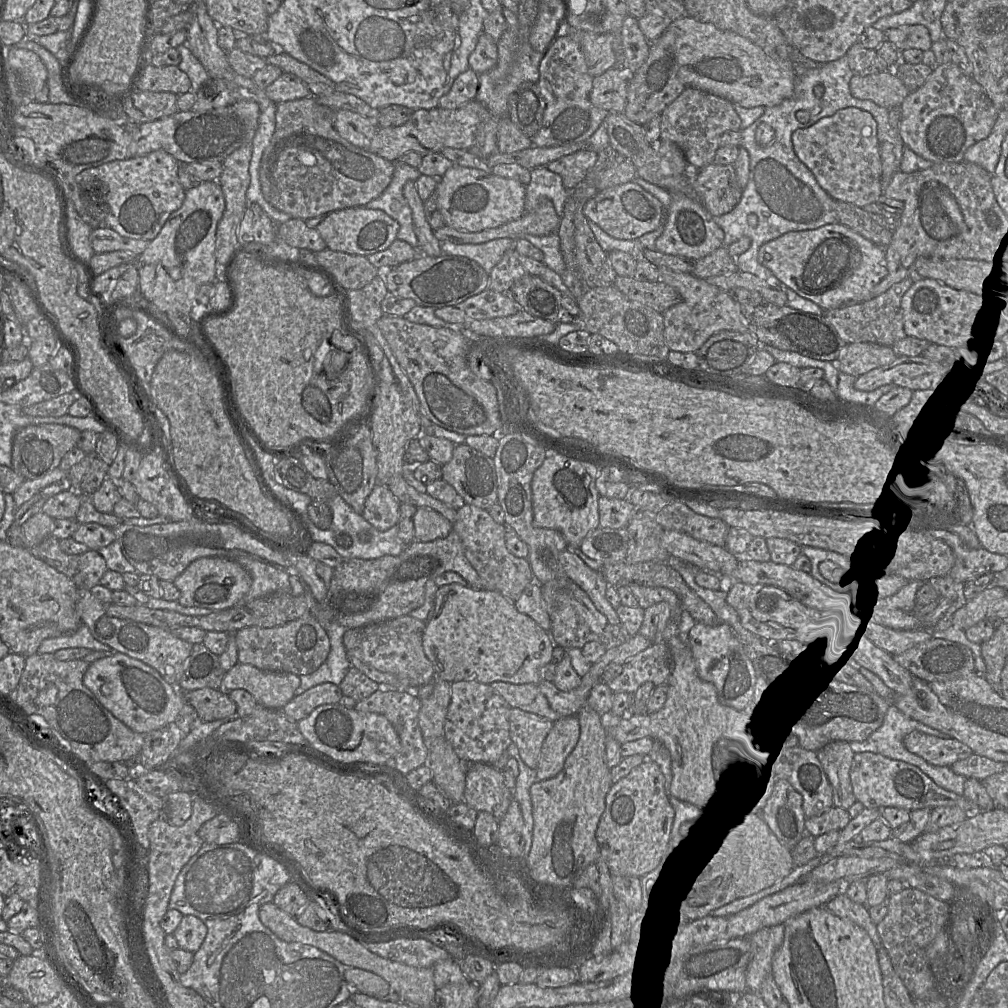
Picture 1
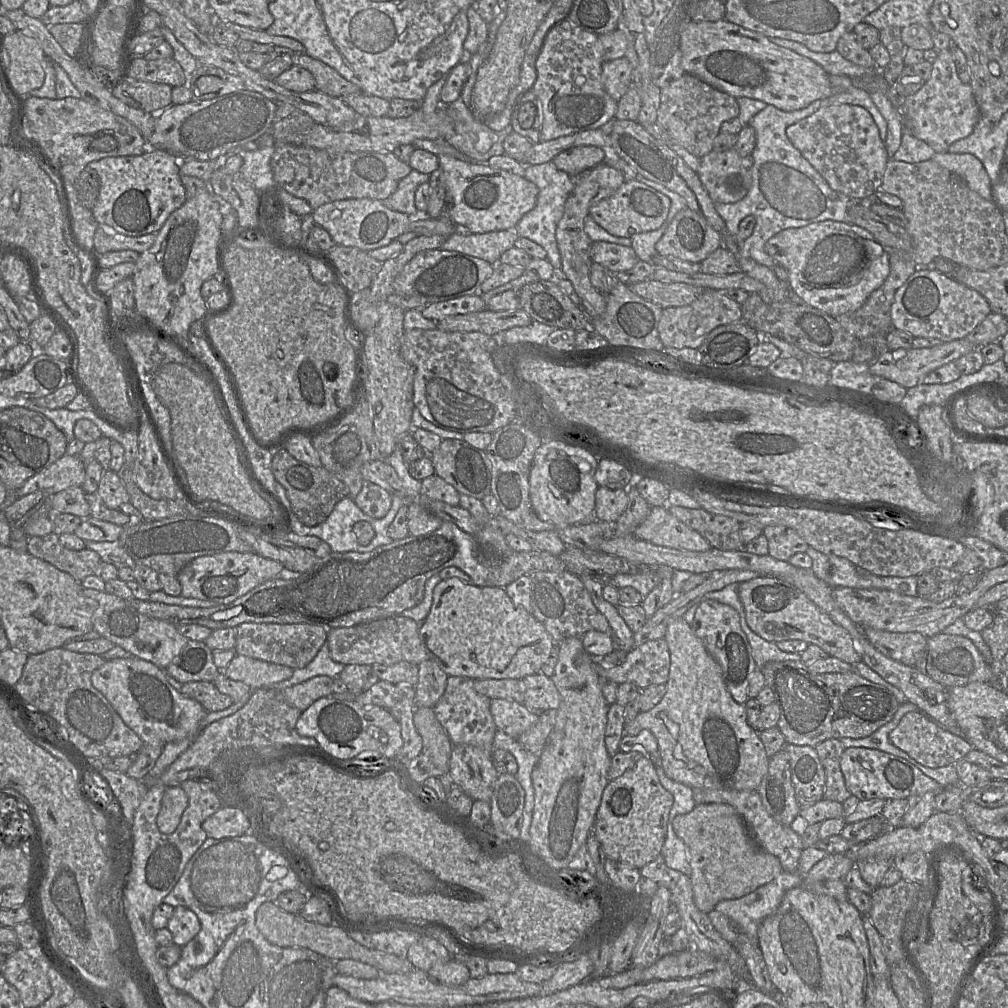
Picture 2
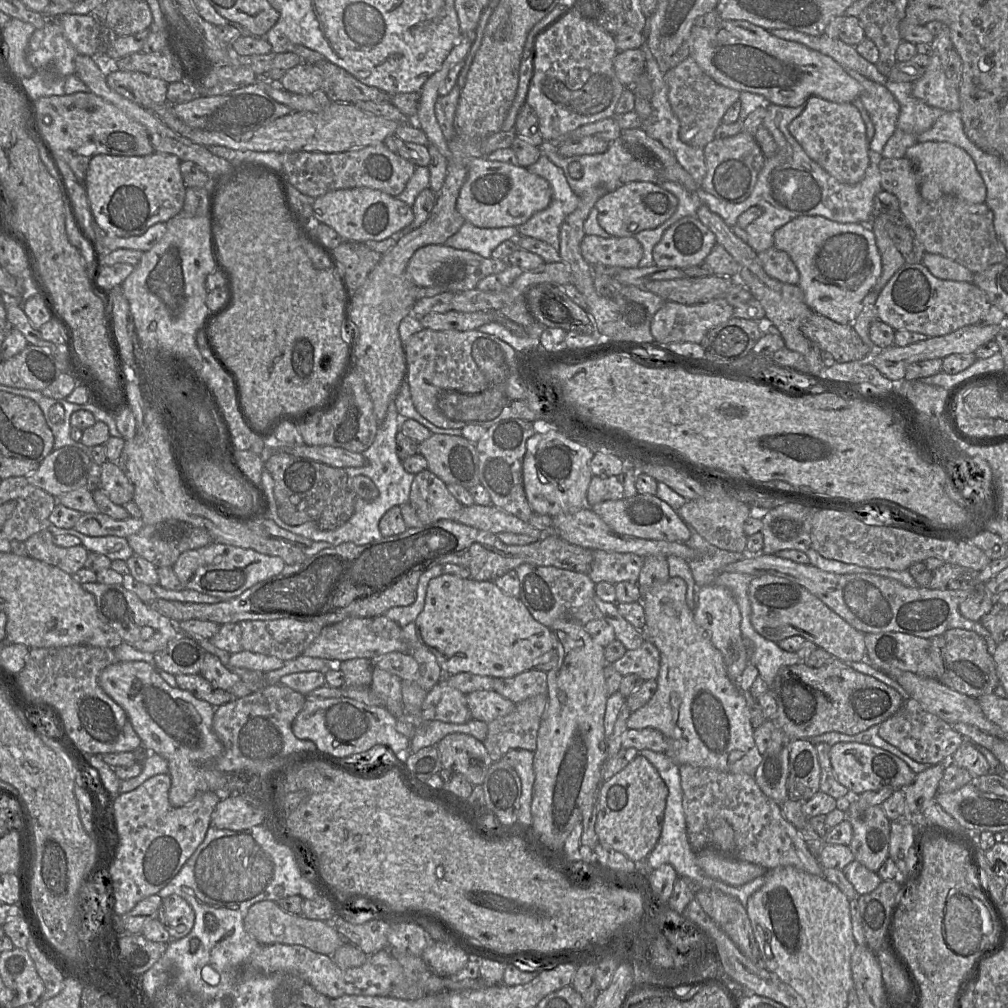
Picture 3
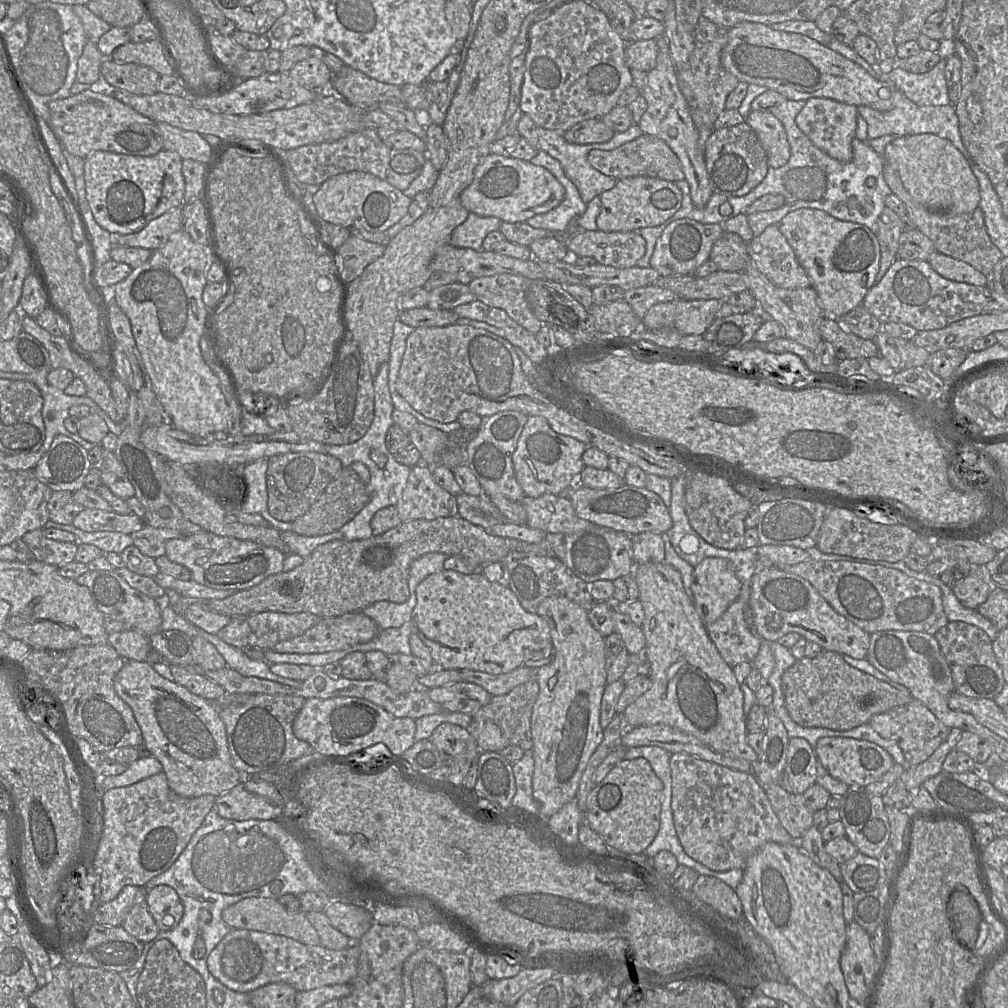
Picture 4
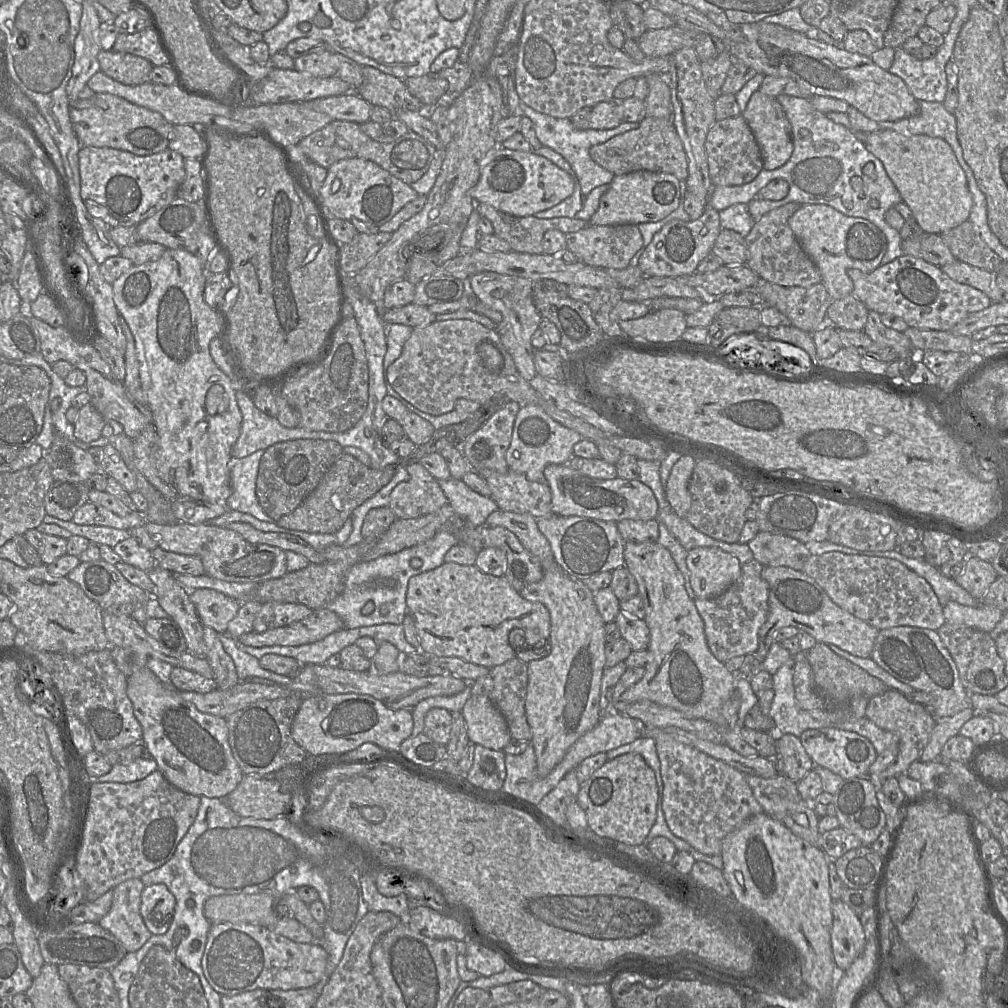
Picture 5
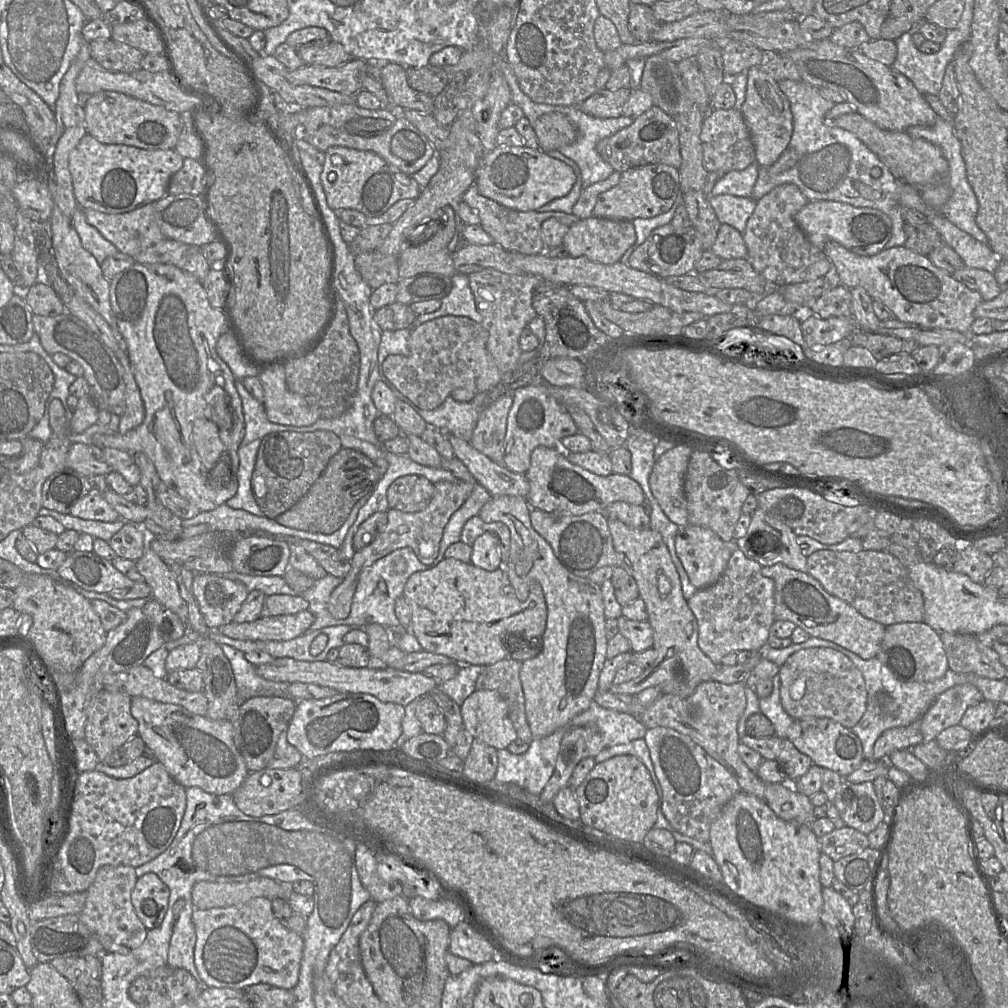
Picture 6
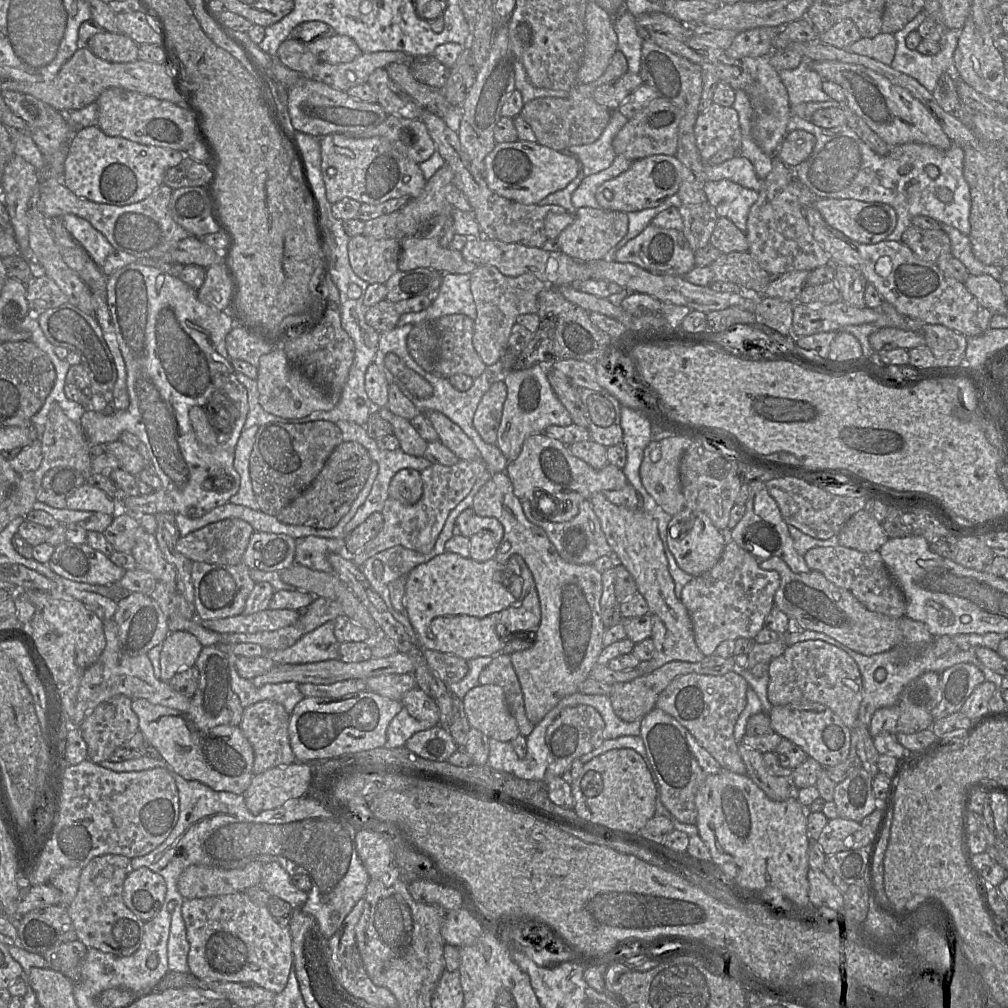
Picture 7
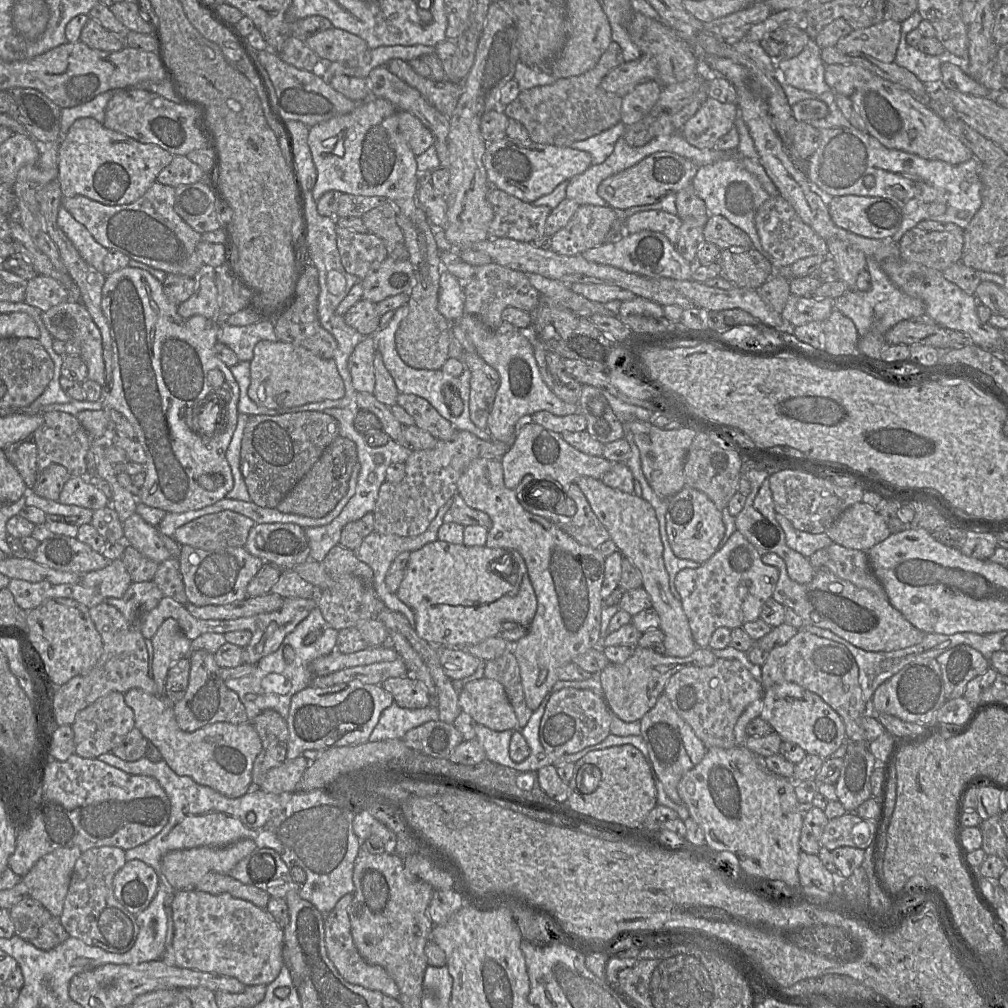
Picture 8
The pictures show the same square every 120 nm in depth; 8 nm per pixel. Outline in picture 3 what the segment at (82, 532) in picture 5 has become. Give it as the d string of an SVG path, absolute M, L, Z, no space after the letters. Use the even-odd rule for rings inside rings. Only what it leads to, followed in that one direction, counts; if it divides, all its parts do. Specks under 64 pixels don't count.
M52 524L48 527L48 530L53 535L69 534L76 536L81 540L81 545L84 546L89 552L103 554L111 561L126 561L134 554L126 538L117 536L91 537L76 531L74 528L58 528Z

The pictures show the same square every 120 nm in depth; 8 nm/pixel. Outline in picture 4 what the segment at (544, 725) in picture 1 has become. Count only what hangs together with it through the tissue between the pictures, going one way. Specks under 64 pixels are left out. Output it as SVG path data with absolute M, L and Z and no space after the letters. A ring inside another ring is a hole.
M467 681L426 690L429 697L441 704L446 712L459 712L471 716L489 704L493 697L481 686Z

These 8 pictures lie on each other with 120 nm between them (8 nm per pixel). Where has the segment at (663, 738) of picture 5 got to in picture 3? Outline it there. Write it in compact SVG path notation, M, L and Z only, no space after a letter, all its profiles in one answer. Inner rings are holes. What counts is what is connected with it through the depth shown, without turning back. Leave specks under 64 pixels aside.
M688 764L680 765L679 773L688 840L695 852L713 849L767 870L792 866L823 876L818 857L810 853L798 830L783 816L780 805L762 792L754 776Z

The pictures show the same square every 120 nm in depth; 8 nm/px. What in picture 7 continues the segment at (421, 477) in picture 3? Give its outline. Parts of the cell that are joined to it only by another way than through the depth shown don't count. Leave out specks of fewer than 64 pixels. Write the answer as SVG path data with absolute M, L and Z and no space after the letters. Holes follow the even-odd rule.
M412 468L399 470L391 479L388 495L403 505L413 505L423 494L420 472Z

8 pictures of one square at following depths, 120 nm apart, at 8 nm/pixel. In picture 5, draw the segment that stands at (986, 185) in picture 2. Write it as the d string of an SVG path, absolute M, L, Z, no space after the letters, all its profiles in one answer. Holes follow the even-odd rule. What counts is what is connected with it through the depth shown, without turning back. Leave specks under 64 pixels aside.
M885 129L869 133L865 147L876 156L911 209L924 232L942 234L968 220L973 199L964 170L951 146L942 138L903 135Z

